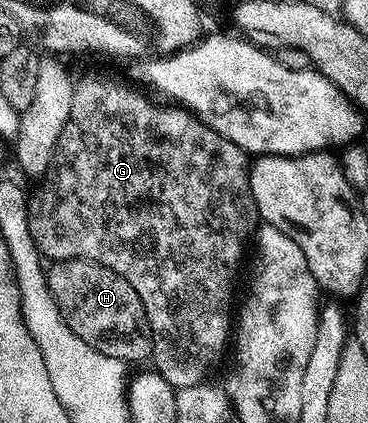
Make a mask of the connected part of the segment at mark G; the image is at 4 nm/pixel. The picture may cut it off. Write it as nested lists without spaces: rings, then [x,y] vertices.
[[[88,77],[80,86],[77,84],[72,90],[70,117],[62,127],[52,163],[43,174],[39,182],[40,190],[37,191],[32,205],[30,201],[27,206],[26,214],[30,236],[41,258],[52,263],[66,260],[90,260],[116,272],[130,283],[138,293],[138,298],[145,308],[145,315],[148,317],[153,343],[151,364],[156,364],[153,365],[155,372],[160,373],[162,379],[166,379],[166,383],[172,385],[173,390],[178,390],[201,384],[207,378],[204,376],[211,371],[212,364],[223,355],[224,348],[227,345],[229,348],[230,334],[234,329],[234,313],[233,310],[231,313],[228,308],[232,305],[232,288],[236,285],[236,272],[240,269],[240,260],[244,257],[244,244],[248,241],[247,235],[240,233],[240,229],[255,234],[258,229],[258,214],[248,182],[249,154],[234,143],[230,143],[230,139],[226,139],[218,131],[205,125],[186,109],[168,108],[172,109],[151,105],[142,94],[135,93],[124,85],[119,86],[114,81],[107,81],[104,77]]]

